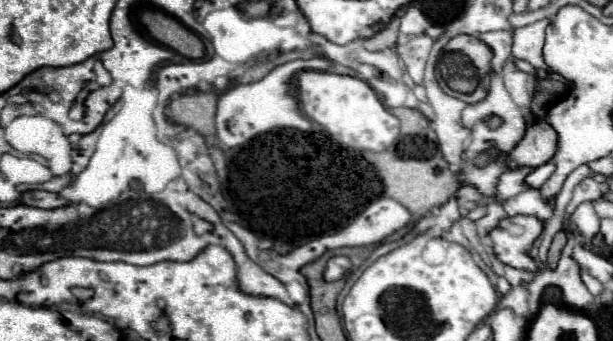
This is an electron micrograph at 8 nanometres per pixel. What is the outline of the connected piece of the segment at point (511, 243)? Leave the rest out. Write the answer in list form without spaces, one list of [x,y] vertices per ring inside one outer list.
[[[516,215],[500,219],[500,223],[490,231],[496,257],[510,267],[538,273],[540,267],[536,259],[530,257],[530,249],[542,231],[544,223],[536,217]]]

